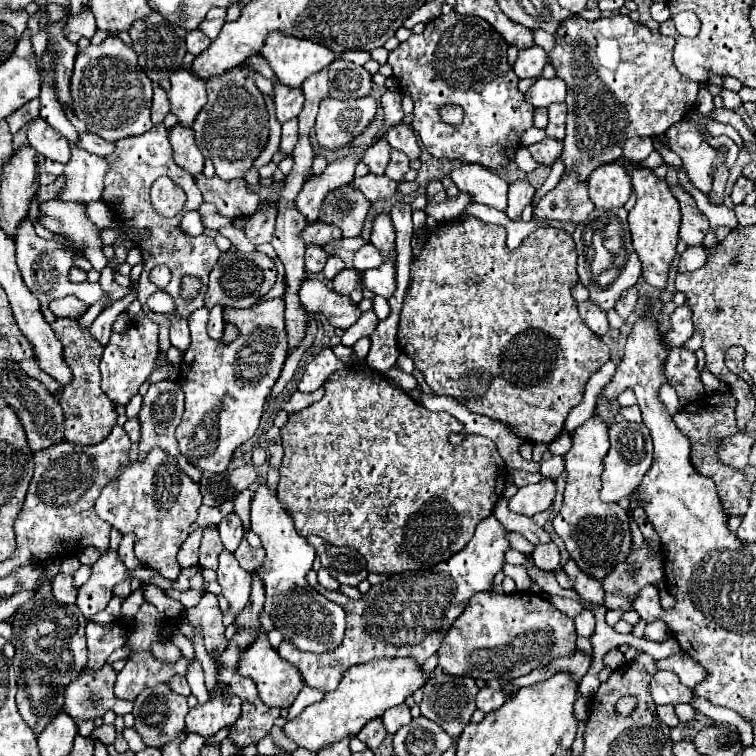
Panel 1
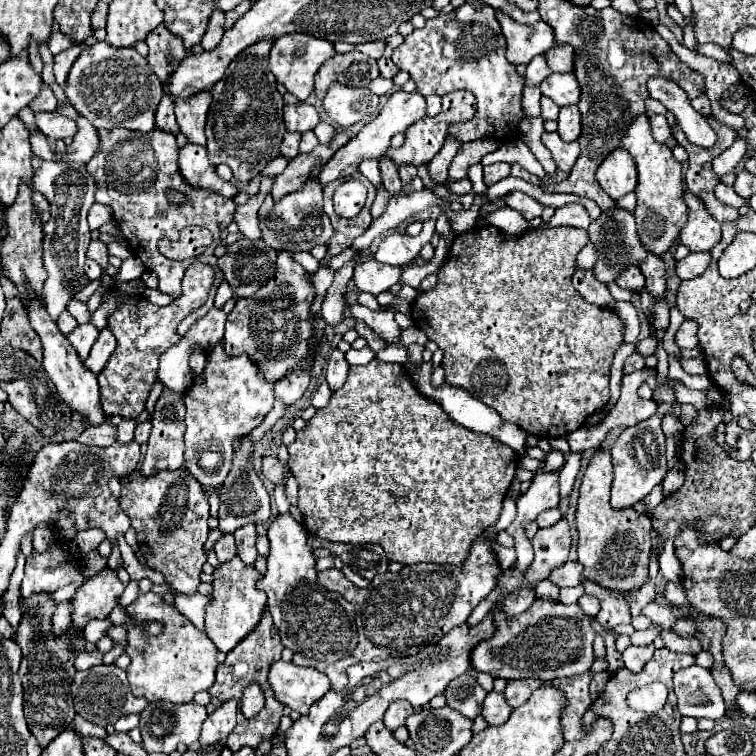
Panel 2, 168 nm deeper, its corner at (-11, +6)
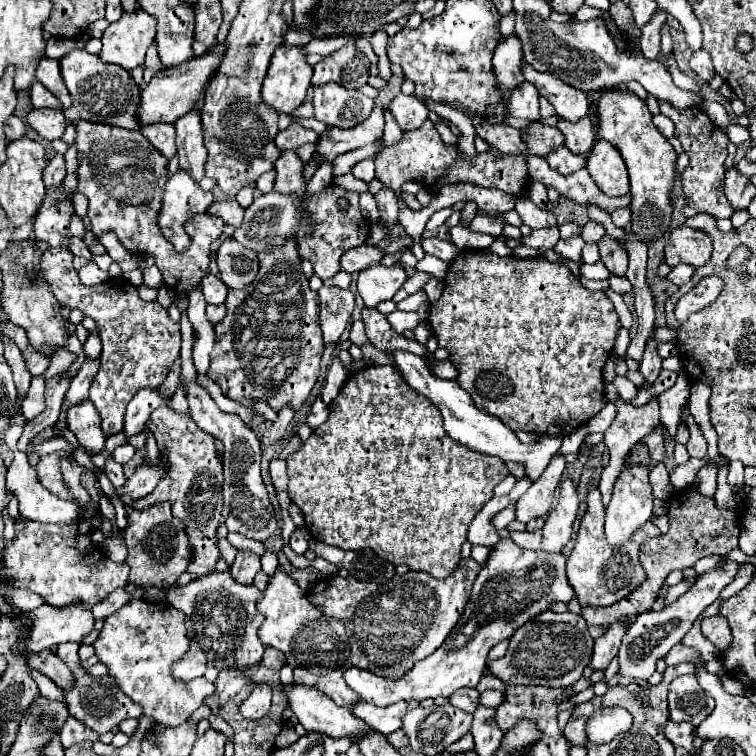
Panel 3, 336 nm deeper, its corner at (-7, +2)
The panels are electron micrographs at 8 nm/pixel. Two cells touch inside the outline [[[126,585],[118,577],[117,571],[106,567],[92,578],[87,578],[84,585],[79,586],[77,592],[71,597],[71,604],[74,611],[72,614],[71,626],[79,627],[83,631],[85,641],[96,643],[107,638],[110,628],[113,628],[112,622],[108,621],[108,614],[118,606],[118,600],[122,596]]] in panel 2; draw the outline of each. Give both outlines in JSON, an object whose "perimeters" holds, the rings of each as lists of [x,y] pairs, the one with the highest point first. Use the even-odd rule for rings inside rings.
{"perimeters":[[[[106,567],[92,578],[87,578],[84,585],[79,586],[71,597],[74,611],[71,626],[80,629],[88,624],[89,620],[104,619],[118,606],[126,585],[118,577],[117,571]]],[[[108,618],[92,619],[88,621],[85,627],[81,628],[85,641],[96,643],[107,638],[110,628],[113,628],[112,622]]]]}

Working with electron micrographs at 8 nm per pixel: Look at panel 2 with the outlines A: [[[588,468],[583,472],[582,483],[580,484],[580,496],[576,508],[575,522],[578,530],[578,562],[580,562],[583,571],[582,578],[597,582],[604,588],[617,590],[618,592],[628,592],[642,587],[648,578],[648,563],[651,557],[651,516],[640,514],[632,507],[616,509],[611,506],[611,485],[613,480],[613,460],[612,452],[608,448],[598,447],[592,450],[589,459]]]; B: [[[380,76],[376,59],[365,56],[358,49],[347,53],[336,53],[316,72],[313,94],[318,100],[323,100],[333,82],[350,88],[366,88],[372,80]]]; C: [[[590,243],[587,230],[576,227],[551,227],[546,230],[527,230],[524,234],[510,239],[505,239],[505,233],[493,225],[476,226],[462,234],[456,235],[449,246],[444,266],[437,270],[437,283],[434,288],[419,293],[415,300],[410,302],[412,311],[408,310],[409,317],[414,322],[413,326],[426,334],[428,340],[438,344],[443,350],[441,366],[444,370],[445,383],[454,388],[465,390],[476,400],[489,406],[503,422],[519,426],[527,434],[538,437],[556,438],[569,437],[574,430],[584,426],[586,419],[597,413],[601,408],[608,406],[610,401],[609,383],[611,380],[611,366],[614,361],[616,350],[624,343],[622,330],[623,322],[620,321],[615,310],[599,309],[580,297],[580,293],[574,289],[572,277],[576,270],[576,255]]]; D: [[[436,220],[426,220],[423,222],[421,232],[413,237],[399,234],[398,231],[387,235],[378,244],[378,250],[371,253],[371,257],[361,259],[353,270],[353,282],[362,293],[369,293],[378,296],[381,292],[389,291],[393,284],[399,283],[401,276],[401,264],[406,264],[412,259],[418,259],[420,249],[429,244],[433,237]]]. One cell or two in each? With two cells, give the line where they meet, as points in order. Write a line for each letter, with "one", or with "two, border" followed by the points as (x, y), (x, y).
A: one
B: one
C: one
D: two, border (371, 257), (383, 263), (400, 266)

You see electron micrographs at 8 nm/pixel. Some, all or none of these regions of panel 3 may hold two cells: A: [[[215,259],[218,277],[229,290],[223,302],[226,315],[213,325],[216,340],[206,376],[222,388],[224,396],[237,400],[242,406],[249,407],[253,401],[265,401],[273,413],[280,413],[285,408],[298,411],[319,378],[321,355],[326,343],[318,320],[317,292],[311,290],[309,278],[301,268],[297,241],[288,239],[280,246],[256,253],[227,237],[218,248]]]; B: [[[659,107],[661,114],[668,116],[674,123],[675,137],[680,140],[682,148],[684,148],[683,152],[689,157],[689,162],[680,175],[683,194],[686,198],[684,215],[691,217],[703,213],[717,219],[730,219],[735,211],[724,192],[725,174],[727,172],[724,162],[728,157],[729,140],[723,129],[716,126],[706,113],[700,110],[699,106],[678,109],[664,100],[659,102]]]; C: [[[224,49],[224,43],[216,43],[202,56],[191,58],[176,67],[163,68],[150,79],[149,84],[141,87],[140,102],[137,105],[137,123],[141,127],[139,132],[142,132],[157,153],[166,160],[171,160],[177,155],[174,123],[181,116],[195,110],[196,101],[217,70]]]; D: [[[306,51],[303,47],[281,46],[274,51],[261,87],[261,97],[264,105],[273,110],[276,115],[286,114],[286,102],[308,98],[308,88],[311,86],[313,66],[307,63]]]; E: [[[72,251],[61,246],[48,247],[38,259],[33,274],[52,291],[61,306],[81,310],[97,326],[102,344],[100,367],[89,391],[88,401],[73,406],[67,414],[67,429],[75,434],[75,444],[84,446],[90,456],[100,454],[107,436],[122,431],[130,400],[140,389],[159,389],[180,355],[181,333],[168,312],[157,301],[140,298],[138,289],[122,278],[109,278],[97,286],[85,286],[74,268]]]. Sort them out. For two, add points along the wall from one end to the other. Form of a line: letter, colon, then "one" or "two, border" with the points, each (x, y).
A: two, border (257, 253), (256, 262), (258, 268), (251, 282), (240, 288), (229, 289)
B: one
C: two, border (173, 125), (171, 123), (159, 122), (147, 124), (141, 128)
D: one
E: two, border (89, 399), (99, 416), (99, 426), (106, 437)

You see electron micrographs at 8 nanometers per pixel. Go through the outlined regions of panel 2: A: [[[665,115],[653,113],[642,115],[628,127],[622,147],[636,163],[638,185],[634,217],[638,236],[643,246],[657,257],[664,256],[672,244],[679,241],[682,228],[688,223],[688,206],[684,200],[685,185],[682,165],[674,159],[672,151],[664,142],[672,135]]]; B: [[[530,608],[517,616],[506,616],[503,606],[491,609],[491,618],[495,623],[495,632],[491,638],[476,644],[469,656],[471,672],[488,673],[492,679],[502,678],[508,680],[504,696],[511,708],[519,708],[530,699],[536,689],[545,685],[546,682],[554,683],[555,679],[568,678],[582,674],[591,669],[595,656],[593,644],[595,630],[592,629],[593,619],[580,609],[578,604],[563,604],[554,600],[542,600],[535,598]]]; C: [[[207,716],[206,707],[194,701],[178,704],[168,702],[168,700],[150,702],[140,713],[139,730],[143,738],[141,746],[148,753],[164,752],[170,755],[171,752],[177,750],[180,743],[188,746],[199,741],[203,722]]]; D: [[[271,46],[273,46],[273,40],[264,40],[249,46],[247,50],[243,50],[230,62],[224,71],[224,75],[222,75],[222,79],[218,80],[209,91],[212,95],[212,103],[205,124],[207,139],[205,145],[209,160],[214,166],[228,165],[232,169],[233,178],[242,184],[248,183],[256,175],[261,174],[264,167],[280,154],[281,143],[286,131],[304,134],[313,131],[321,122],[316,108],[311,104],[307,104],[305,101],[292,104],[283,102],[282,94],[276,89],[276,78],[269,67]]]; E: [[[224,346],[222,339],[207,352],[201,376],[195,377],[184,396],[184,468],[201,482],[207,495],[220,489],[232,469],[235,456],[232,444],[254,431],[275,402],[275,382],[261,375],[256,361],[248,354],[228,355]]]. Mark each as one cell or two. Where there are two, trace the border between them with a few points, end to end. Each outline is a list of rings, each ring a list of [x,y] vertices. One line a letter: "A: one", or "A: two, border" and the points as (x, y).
A: two, border (648, 115), (651, 135), (657, 141), (663, 143)
B: two, border (508, 680), (536, 677), (545, 682)
C: one
D: two, border (285, 104), (282, 107), (282, 118), (287, 130)
E: one

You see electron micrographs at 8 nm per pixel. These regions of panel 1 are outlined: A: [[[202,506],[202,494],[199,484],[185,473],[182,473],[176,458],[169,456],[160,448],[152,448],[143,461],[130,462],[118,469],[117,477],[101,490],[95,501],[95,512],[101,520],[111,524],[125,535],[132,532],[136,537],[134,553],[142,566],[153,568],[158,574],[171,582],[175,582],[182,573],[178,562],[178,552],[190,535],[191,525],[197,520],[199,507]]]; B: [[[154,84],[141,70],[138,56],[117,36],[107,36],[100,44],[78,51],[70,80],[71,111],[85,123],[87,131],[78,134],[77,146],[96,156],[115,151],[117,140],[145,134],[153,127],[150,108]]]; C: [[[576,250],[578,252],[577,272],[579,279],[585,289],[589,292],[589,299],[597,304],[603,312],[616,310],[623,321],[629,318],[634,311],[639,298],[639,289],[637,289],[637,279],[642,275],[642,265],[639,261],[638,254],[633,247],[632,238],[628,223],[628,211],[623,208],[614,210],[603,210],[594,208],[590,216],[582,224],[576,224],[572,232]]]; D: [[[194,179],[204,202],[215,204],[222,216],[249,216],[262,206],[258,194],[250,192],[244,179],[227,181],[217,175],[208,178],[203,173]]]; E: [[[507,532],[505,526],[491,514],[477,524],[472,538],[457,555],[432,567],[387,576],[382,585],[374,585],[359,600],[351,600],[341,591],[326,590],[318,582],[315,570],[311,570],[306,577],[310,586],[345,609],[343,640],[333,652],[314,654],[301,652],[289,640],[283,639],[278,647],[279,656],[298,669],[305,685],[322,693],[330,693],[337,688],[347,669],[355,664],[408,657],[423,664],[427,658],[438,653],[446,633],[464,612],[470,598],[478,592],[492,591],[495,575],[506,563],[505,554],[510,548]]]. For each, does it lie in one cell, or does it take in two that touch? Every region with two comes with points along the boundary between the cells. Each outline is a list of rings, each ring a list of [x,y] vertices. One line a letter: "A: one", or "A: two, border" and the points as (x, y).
A: one
B: two, border (87, 131), (95, 133), (113, 143)
C: two, border (635, 285), (628, 287), (617, 298), (614, 307)
D: one
E: one

